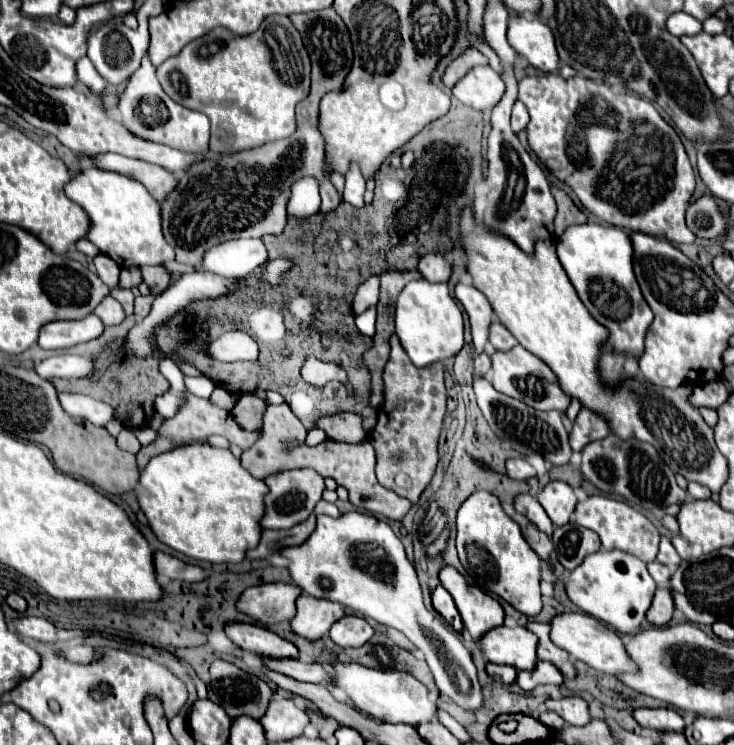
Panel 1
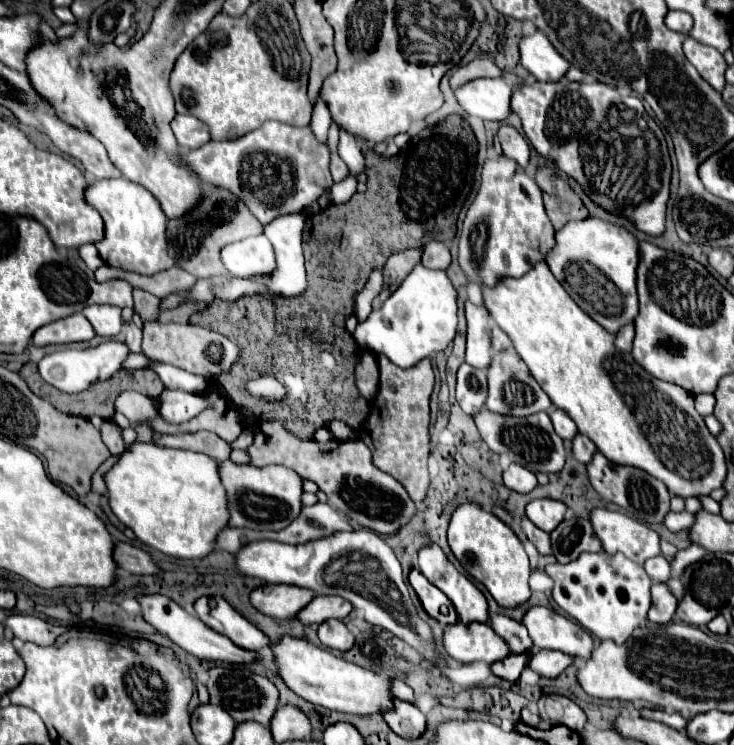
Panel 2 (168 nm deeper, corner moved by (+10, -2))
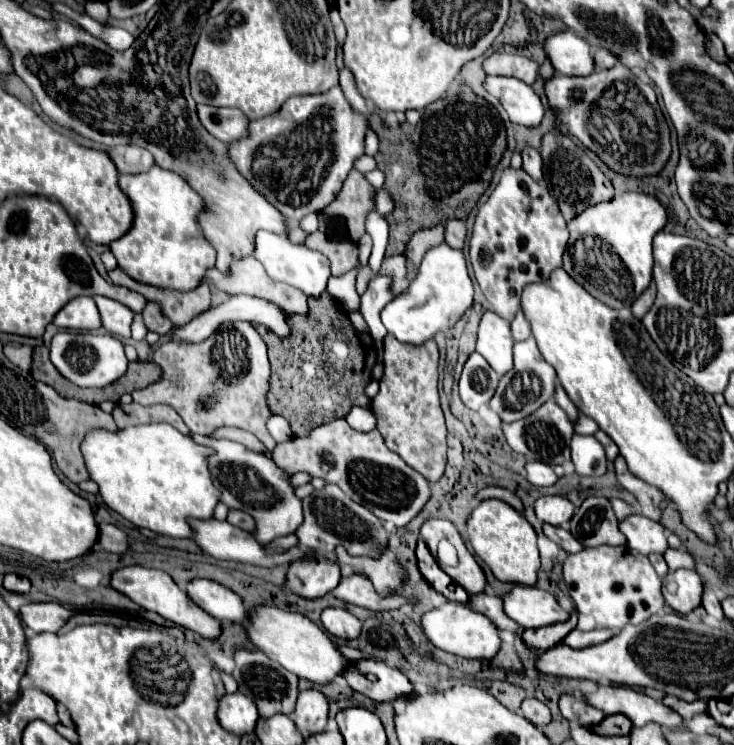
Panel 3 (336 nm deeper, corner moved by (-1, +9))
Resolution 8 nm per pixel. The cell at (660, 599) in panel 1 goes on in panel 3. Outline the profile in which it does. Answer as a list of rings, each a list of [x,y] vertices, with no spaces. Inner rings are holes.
[[[678,569],[662,579],[662,595],[666,603],[678,613],[688,613],[700,607],[702,593],[704,581],[692,569]]]

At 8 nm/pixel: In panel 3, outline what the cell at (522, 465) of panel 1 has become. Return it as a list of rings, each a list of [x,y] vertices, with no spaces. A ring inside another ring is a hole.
[[[528,463],[526,465],[526,477],[536,487],[550,487],[558,481],[556,473],[546,463]]]

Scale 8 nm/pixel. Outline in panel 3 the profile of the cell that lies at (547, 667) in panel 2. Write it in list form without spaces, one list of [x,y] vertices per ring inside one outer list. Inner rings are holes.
[[[574,629],[572,633],[568,633],[568,635],[564,637],[562,643],[570,645],[572,649],[584,649],[584,647],[588,647],[588,645],[598,645],[598,643],[608,641],[608,637],[612,637],[612,631],[610,631],[610,629],[592,629],[592,631]]]

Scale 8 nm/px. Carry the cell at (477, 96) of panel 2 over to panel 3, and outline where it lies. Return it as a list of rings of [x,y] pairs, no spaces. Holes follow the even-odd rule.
[[[494,77],[486,79],[486,91],[490,91],[510,115],[510,121],[522,127],[538,127],[544,117],[542,99],[536,91],[520,79],[514,77]]]

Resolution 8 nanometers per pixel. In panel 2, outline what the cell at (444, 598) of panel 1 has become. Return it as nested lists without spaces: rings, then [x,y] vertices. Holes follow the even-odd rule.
[[[413,568],[413,572],[409,574],[409,582],[411,582],[411,586],[415,588],[415,592],[417,592],[417,596],[419,596],[421,604],[423,604],[423,608],[427,610],[427,614],[429,614],[431,618],[439,620],[439,622],[445,624],[445,626],[459,622],[457,612],[455,612],[451,600],[449,600],[439,588],[435,588],[419,570]]]

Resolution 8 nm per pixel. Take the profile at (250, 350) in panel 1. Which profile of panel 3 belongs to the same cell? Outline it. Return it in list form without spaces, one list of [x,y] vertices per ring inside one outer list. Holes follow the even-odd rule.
[[[230,323],[220,327],[206,341],[196,345],[168,341],[156,349],[152,359],[162,367],[162,377],[146,389],[132,391],[136,403],[164,403],[174,407],[192,433],[210,435],[220,427],[238,427],[254,433],[268,451],[276,447],[276,441],[266,429],[266,421],[272,417],[266,403],[270,389],[270,361],[264,339],[250,323]],[[220,373],[236,373],[236,377],[220,377]]]

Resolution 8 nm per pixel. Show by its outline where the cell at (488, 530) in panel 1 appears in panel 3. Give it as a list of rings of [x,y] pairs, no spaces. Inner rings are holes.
[[[498,499],[480,501],[472,513],[472,519],[468,521],[468,541],[474,553],[490,567],[496,579],[504,583],[516,583],[516,585],[536,583],[536,575],[540,569],[536,531],[524,519],[524,515],[520,515],[508,503]]]

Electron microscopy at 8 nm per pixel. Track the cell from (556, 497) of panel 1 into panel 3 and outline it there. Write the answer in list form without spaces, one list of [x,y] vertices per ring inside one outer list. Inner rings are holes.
[[[548,495],[534,501],[534,513],[542,523],[564,525],[574,515],[574,505],[560,495]]]

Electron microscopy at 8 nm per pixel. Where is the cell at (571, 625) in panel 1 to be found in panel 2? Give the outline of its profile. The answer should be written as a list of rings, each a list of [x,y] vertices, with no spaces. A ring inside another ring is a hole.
[[[533,606],[525,618],[523,624],[529,630],[529,636],[537,648],[549,648],[565,652],[573,658],[587,660],[589,652],[593,652],[595,642],[585,628],[575,624],[567,616],[559,616],[551,608]]]

